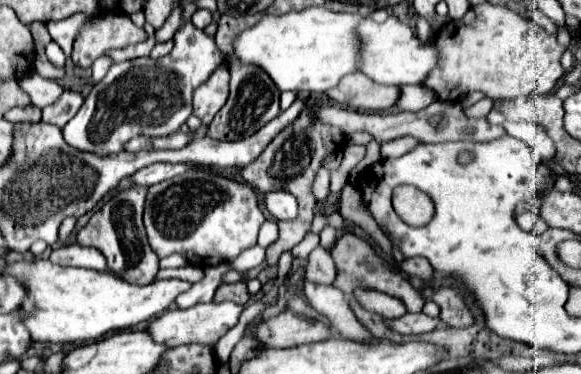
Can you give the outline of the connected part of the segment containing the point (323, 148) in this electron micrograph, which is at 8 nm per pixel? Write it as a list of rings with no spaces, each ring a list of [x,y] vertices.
[[[303,112],[291,126],[287,126],[267,148],[265,152],[251,162],[249,166],[241,168],[241,176],[245,178],[245,182],[249,186],[253,186],[259,192],[269,192],[269,190],[287,190],[291,192],[297,202],[299,202],[299,216],[297,220],[278,221],[279,240],[275,244],[271,244],[267,248],[267,264],[275,266],[281,252],[291,250],[295,244],[299,244],[309,226],[311,226],[311,210],[313,210],[313,194],[311,194],[311,184],[313,178],[317,174],[317,170],[321,168],[321,160],[337,150],[345,148],[345,136],[343,132],[339,132],[339,128],[329,126],[329,124],[321,124],[311,112]]]

